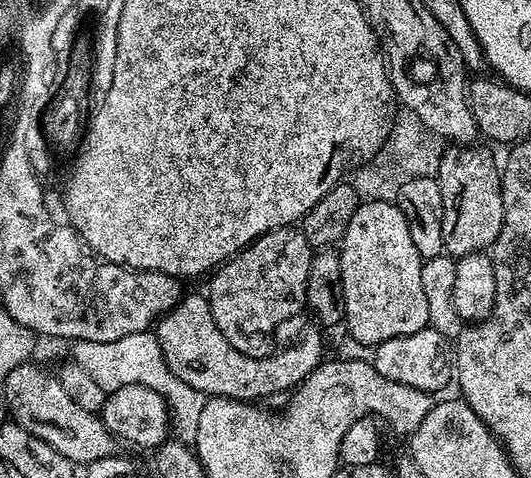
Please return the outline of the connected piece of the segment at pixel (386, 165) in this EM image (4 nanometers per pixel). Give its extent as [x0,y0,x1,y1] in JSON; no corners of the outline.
[352,107,442,201]

